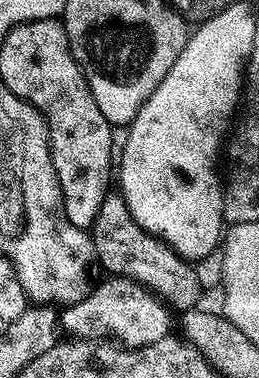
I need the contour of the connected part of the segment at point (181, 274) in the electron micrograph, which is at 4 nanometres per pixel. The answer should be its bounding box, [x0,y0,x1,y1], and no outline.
[89,195,203,311]

